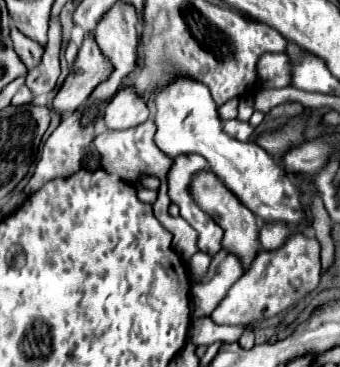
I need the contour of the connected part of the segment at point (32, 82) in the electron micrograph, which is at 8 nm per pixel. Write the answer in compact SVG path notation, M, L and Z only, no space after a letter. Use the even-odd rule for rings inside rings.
M51 17L51 23L49 23L49 41L47 41L43 59L41 59L39 67L35 67L35 69L31 69L27 73L27 81L25 81L25 85L31 89L31 93L35 97L43 95L43 93L49 93L49 91L55 89L57 79L61 75L59 53L61 53L61 23L59 23L57 17Z

